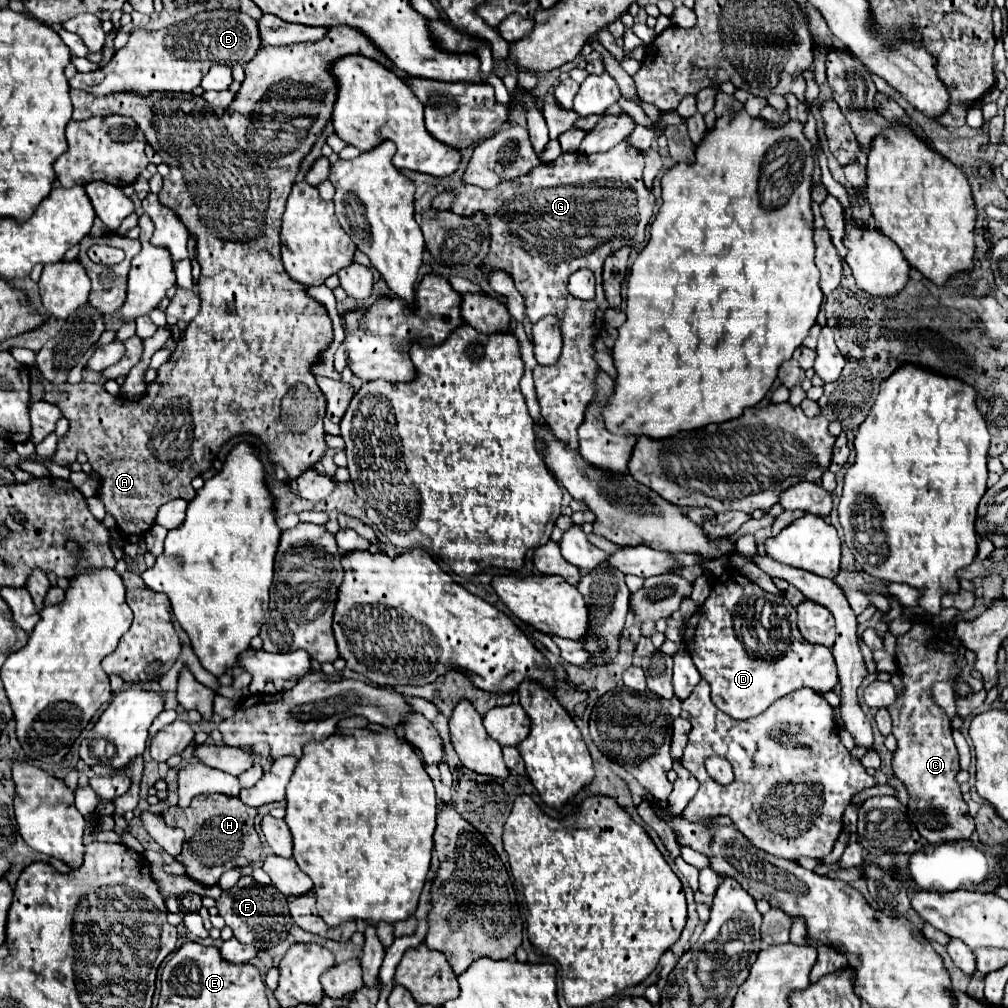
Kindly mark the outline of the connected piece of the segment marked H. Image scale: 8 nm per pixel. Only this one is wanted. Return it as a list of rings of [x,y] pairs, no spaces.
[[[200,794],[194,796],[192,804],[186,810],[170,806],[162,814],[166,826],[176,826],[186,832],[182,854],[176,860],[186,866],[192,880],[204,886],[214,886],[228,868],[244,868],[260,860],[262,844],[254,830],[254,816],[256,808],[248,808],[240,802],[240,798],[232,798],[226,794]]]

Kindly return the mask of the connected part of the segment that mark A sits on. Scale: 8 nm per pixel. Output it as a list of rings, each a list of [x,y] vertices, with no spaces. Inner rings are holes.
[[[334,26],[322,42],[264,46],[262,50],[258,50],[254,60],[244,66],[246,80],[242,82],[236,100],[230,104],[230,108],[234,110],[232,116],[220,116],[214,112],[196,116],[184,114],[180,104],[182,100],[174,92],[150,96],[138,96],[134,92],[114,92],[96,98],[82,90],[70,90],[74,120],[120,114],[130,116],[138,124],[138,128],[144,130],[148,144],[170,166],[170,174],[164,178],[164,186],[158,198],[164,206],[172,208],[182,218],[188,232],[196,234],[196,258],[202,266],[202,276],[198,280],[198,292],[202,300],[200,314],[188,324],[174,354],[166,364],[158,368],[156,382],[148,386],[146,396],[142,396],[138,402],[114,398],[100,384],[50,384],[42,378],[40,372],[32,370],[32,380],[42,384],[44,388],[44,400],[60,406],[64,418],[68,418],[70,422],[70,432],[66,438],[58,440],[58,452],[52,462],[60,466],[70,466],[76,458],[76,452],[86,452],[90,466],[100,476],[98,498],[102,500],[106,512],[114,516],[116,526],[124,536],[144,536],[144,532],[154,526],[158,508],[168,500],[184,498],[186,502],[190,502],[196,496],[196,490],[190,486],[192,478],[206,472],[212,466],[220,448],[238,434],[258,436],[268,448],[270,462],[282,466],[288,480],[298,478],[302,472],[312,468],[328,450],[322,426],[326,414],[326,398],[318,388],[316,376],[310,368],[320,360],[322,352],[330,346],[334,338],[332,322],[324,306],[312,300],[306,294],[306,288],[286,274],[280,260],[278,234],[280,220],[286,208],[286,198],[290,194],[296,174],[300,172],[300,164],[332,118],[334,102],[338,96],[338,82],[330,74],[330,64],[350,54],[374,58],[388,70],[394,70],[400,78],[408,78],[408,74],[398,70],[358,28]],[[278,90],[290,90],[290,100],[286,100],[286,96],[282,98]],[[294,92],[318,92],[318,102],[306,98],[306,94],[298,94],[300,100],[294,100]],[[242,112],[276,114],[258,116],[248,122]],[[300,112],[314,112],[314,118],[300,116]],[[254,166],[262,166],[262,170],[268,172],[270,178],[230,180],[230,176],[236,176],[236,168],[240,174],[240,170],[250,170]],[[230,302],[234,306],[234,312],[228,310]],[[284,396],[290,398],[286,400],[290,408],[282,408]],[[188,420],[192,422],[194,438],[188,438]]]

